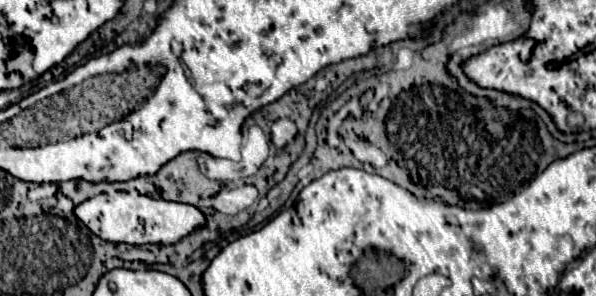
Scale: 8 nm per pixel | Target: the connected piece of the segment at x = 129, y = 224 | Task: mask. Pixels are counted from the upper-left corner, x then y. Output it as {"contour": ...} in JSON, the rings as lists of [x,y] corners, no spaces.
{"contour":[[[107,192],[97,194],[75,206],[75,216],[99,238],[107,242],[127,244],[175,244],[195,228],[205,224],[201,210],[181,202],[169,202],[163,198],[141,196],[137,192]]]}

